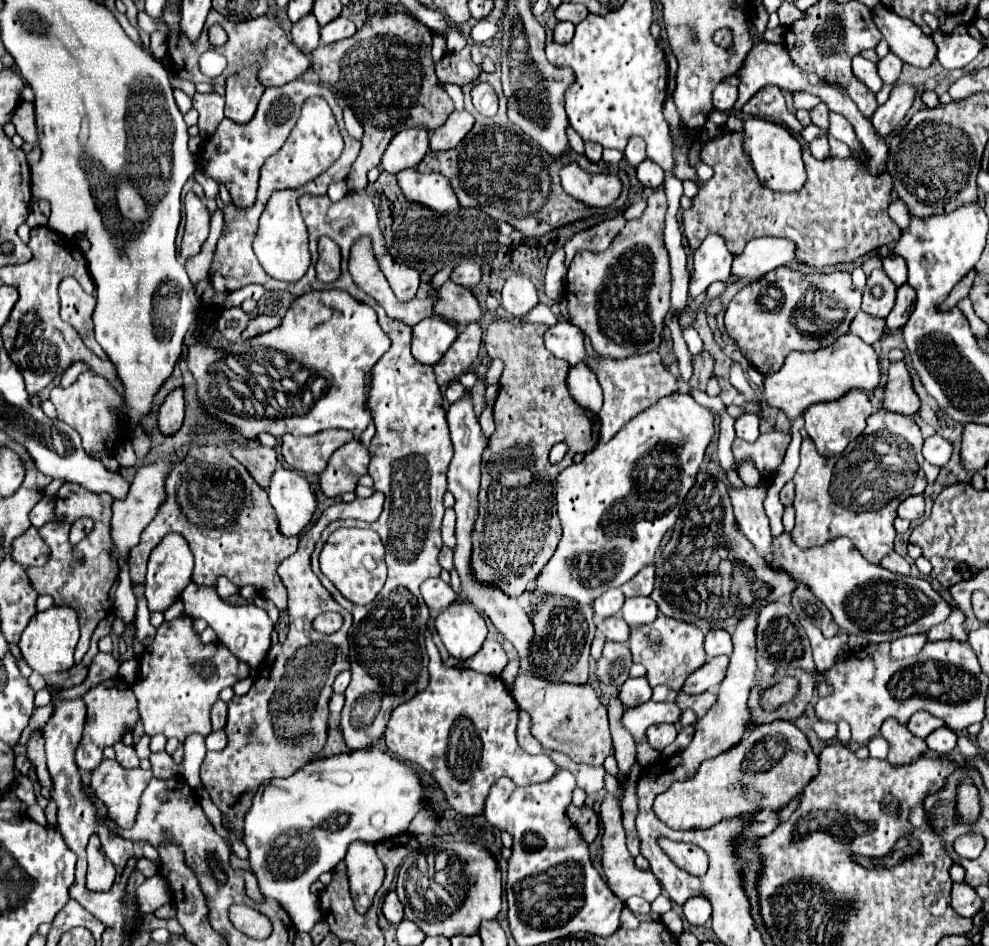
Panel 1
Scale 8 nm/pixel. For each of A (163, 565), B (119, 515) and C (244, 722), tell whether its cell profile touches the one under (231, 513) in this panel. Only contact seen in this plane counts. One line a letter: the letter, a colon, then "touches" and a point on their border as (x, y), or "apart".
A: touches (160, 541)
B: touches (154, 515)
C: touches (280, 575)

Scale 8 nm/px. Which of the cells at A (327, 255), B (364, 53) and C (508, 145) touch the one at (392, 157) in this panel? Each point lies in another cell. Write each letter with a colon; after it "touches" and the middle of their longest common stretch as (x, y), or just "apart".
A: apart
B: touches (396, 134)
C: touches (423, 158)

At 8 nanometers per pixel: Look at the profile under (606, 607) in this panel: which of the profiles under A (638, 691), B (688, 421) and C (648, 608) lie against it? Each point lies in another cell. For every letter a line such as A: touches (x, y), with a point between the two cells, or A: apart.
A: apart
B: touches (604, 593)
C: touches (622, 605)

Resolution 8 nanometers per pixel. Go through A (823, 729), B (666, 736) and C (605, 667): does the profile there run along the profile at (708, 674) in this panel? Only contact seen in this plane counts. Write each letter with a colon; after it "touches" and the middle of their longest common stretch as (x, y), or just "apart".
A: apart
B: apart
C: apart

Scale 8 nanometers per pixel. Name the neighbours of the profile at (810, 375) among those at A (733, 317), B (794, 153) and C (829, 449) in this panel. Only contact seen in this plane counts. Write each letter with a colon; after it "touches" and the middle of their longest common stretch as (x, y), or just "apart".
A: touches (804, 351)
B: apart
C: touches (835, 398)

